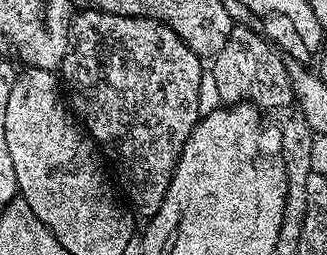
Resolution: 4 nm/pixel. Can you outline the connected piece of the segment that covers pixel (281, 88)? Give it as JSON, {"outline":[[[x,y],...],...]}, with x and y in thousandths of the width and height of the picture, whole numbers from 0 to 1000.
{"outline":[[[716,94],[706,137],[694,137],[694,169],[682,169],[645,239],[670,388],[691,416],[771,404],[801,435],[881,416],[896,396],[896,329],[872,247],[875,227],[853,204],[850,180],[823,165],[801,125],[755,98]]]}

